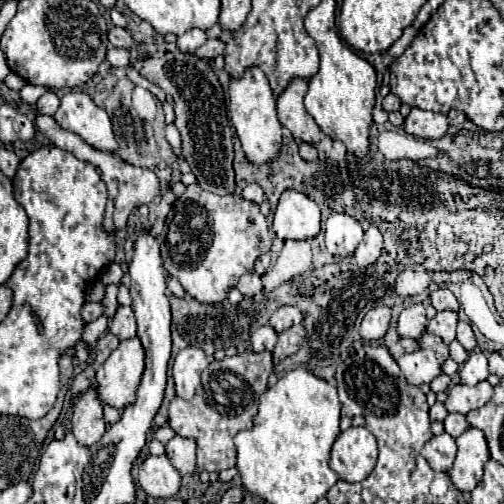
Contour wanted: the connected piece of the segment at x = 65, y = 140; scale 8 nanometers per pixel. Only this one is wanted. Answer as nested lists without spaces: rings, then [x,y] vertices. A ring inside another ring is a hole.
[[[31,106],[31,112],[35,116],[35,126],[37,130],[49,140],[53,142],[55,146],[61,146],[63,150],[71,150],[77,158],[85,160],[85,162],[91,162],[95,164],[101,180],[105,182],[107,190],[109,190],[109,200],[107,200],[107,210],[105,210],[105,228],[107,230],[119,230],[119,228],[125,228],[127,224],[127,216],[141,204],[151,204],[155,200],[155,196],[159,194],[159,178],[153,170],[149,168],[141,168],[141,166],[131,166],[127,162],[123,162],[119,156],[111,154],[111,152],[101,152],[101,150],[95,150],[91,148],[89,144],[85,144],[77,134],[73,132],[67,132],[63,130],[55,120],[53,116],[47,116],[47,114],[37,114],[35,106]]]

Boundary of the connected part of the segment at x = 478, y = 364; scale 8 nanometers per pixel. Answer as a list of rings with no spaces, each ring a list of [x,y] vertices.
[[[471,352],[469,358],[459,368],[461,384],[467,386],[475,386],[487,380],[487,376],[489,376],[489,368],[487,368],[487,356],[483,352]]]

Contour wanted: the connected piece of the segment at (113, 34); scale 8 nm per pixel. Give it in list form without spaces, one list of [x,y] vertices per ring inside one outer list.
[[[113,26],[113,28],[109,30],[109,42],[111,42],[113,46],[117,46],[117,48],[131,48],[133,38],[131,38],[131,34],[129,34],[125,28]]]

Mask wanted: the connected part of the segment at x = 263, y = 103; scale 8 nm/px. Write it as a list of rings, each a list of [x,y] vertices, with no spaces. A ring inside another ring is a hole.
[[[249,68],[243,78],[231,80],[228,88],[229,98],[231,98],[231,122],[235,126],[237,138],[241,140],[243,152],[253,164],[269,164],[273,158],[277,158],[283,142],[281,142],[281,122],[277,118],[277,108],[275,108],[275,98],[269,88],[269,82],[261,68]]]

